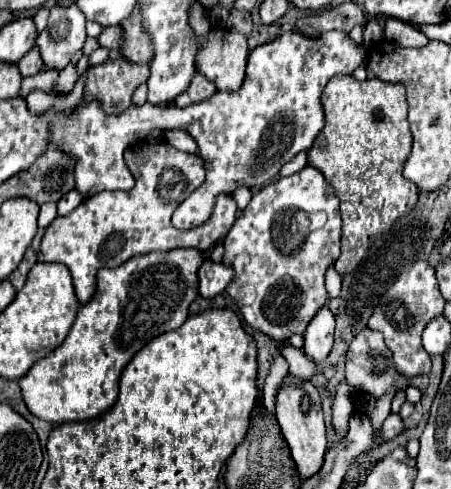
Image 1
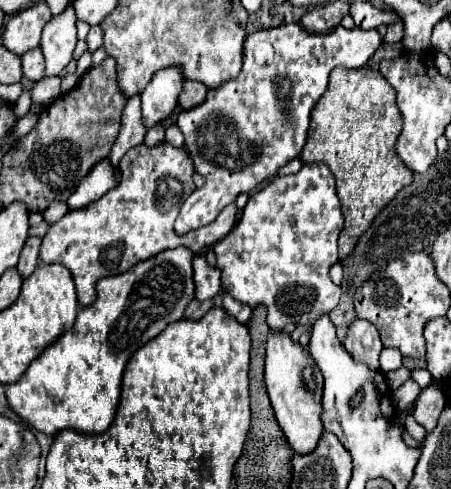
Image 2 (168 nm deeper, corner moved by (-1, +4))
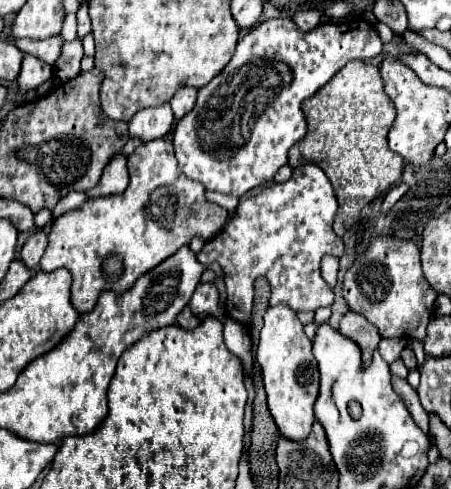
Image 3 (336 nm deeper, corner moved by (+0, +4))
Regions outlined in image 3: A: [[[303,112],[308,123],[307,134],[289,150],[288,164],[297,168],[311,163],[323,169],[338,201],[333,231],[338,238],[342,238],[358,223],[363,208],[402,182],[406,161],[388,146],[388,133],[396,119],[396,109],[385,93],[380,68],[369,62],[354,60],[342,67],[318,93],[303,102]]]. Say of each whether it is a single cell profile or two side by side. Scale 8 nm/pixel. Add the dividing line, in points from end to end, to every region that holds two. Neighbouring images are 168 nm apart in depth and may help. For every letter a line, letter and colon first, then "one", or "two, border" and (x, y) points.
A: one

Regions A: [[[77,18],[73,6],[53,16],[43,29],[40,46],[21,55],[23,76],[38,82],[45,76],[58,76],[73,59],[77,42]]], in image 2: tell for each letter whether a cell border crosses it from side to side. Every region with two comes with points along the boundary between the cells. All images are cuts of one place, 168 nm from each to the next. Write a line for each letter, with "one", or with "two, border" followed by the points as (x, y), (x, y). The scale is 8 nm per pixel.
A: two, border (39, 47), (44, 57), (45, 75)

